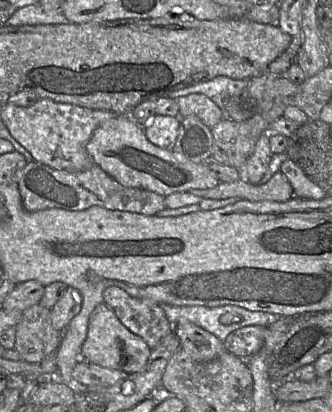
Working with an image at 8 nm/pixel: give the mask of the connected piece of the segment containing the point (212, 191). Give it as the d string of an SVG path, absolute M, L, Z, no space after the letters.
M277 171L264 184L251 184L246 180L238 180L231 183L220 182L214 188L193 189L189 192L202 199L240 198L255 202L284 202L294 196L290 182L281 171Z

